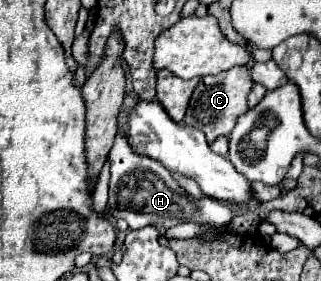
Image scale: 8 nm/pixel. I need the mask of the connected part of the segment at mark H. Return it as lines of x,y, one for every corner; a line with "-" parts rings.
117,126
117,136
113,148
109,152
109,214
119,220
127,220
131,230
139,230
143,226
155,226
159,230
167,230
177,226
179,222
195,222
195,224
209,224
213,228
227,226
233,220
233,214
219,202
209,198
189,198
177,182
173,182
171,172
157,160
139,156
133,152
131,144
127,142
125,132

